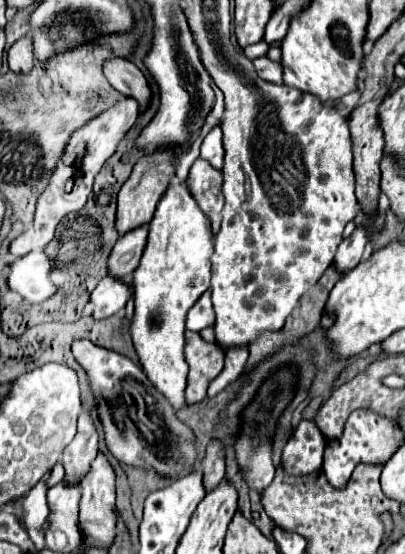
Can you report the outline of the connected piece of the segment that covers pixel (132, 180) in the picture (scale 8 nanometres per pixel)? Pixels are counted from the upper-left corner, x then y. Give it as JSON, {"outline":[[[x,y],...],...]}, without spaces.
{"outline":[[[161,149],[161,151],[155,151],[153,155],[141,157],[137,161],[131,177],[121,187],[119,197],[117,197],[117,223],[115,223],[115,227],[117,227],[119,235],[125,235],[125,233],[133,231],[135,227],[149,225],[149,219],[153,219],[153,211],[157,207],[157,201],[161,199],[163,191],[167,189],[173,173],[175,173],[175,159],[177,159],[175,151]]]}

